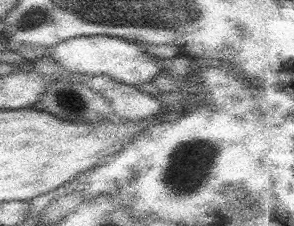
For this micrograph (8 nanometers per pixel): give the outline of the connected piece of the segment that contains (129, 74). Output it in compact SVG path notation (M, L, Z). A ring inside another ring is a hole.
M76 36L76 38L55 44L51 52L53 60L70 74L94 74L94 76L104 74L104 76L110 76L110 78L116 79L118 82L136 87L138 84L150 82L162 72L158 68L158 59L150 56L145 51L145 47L112 36Z

